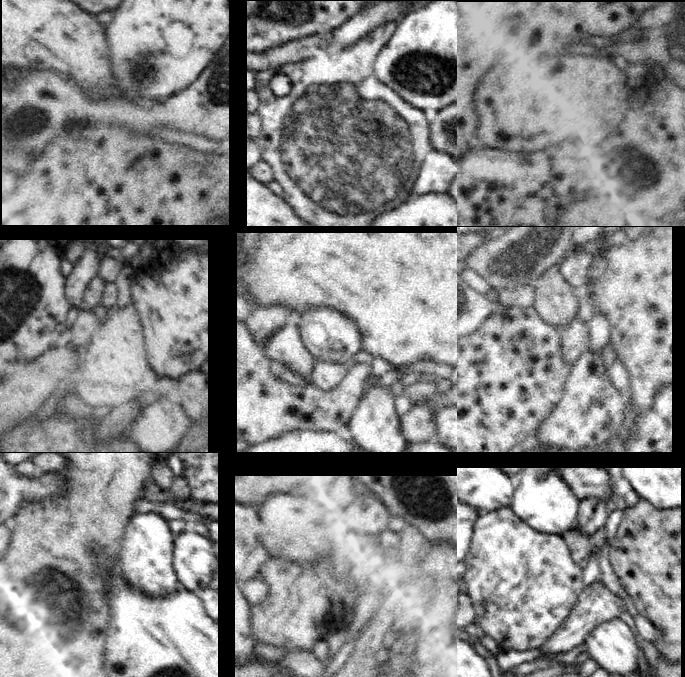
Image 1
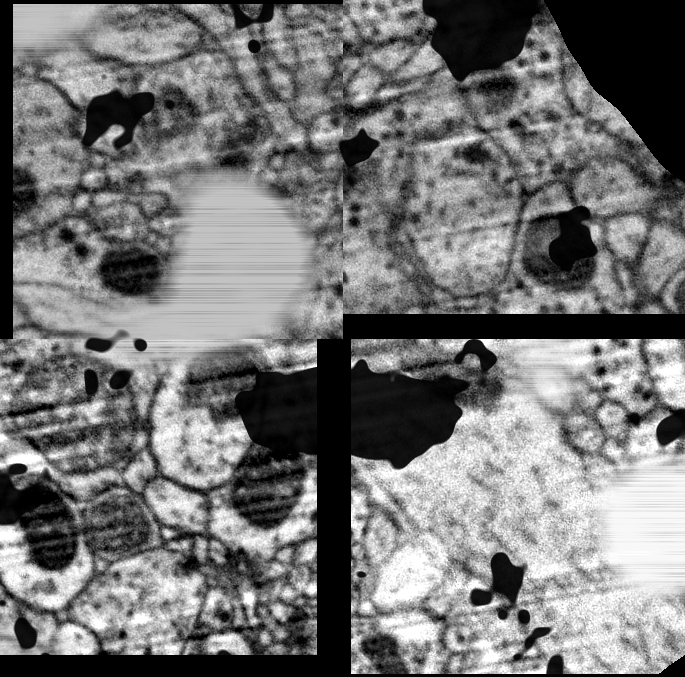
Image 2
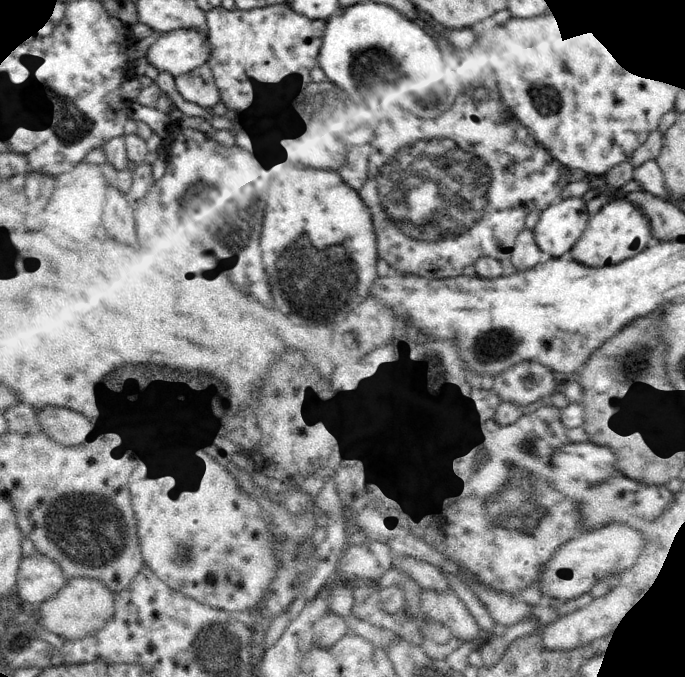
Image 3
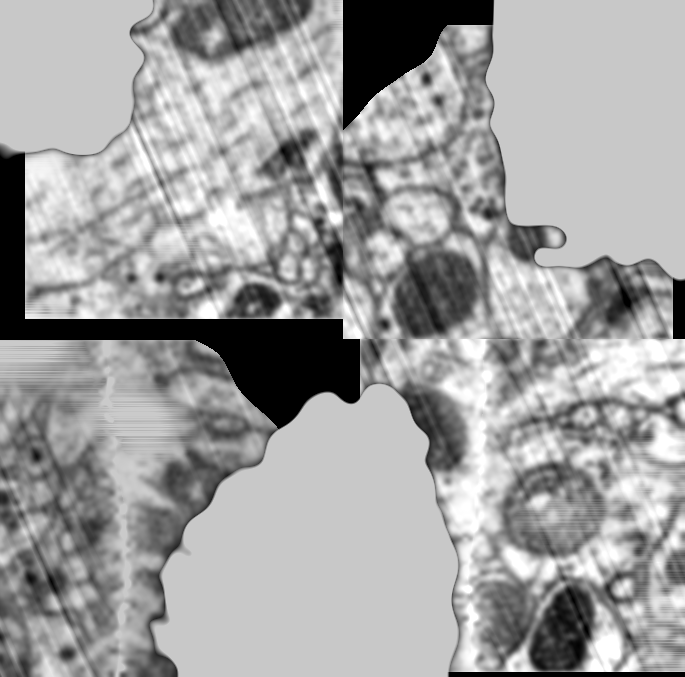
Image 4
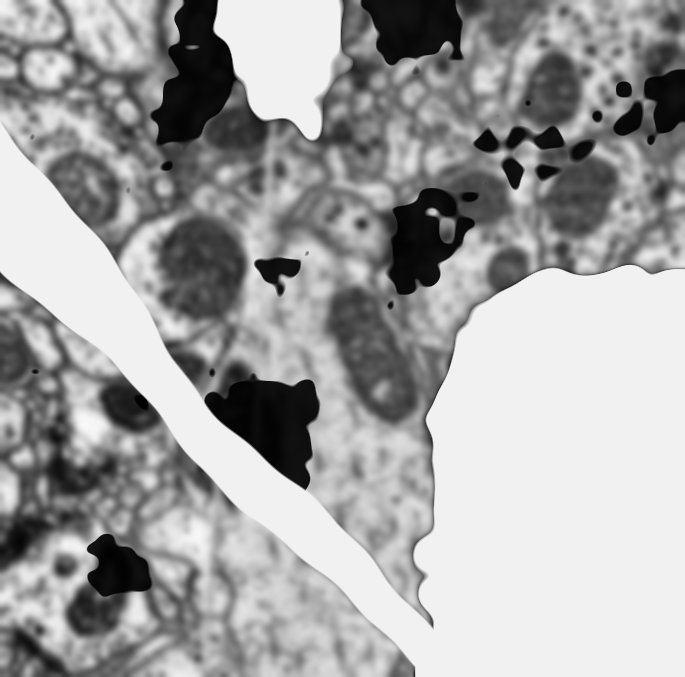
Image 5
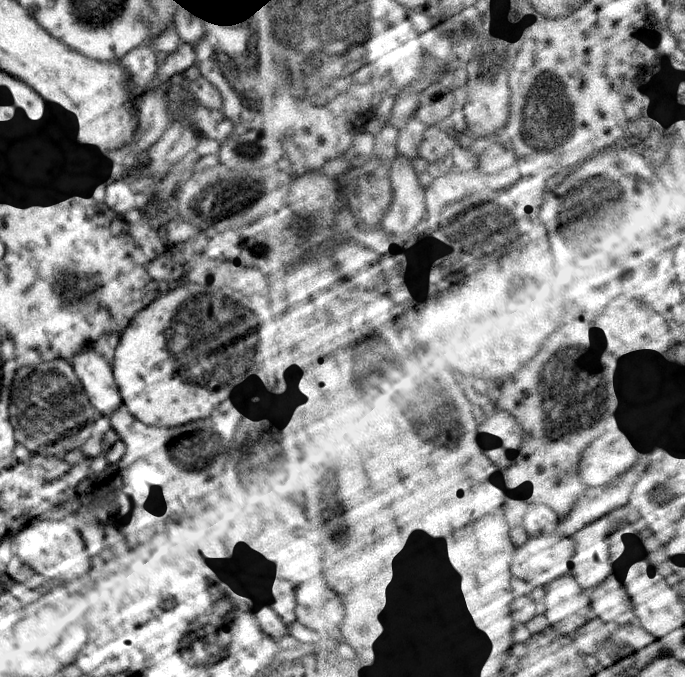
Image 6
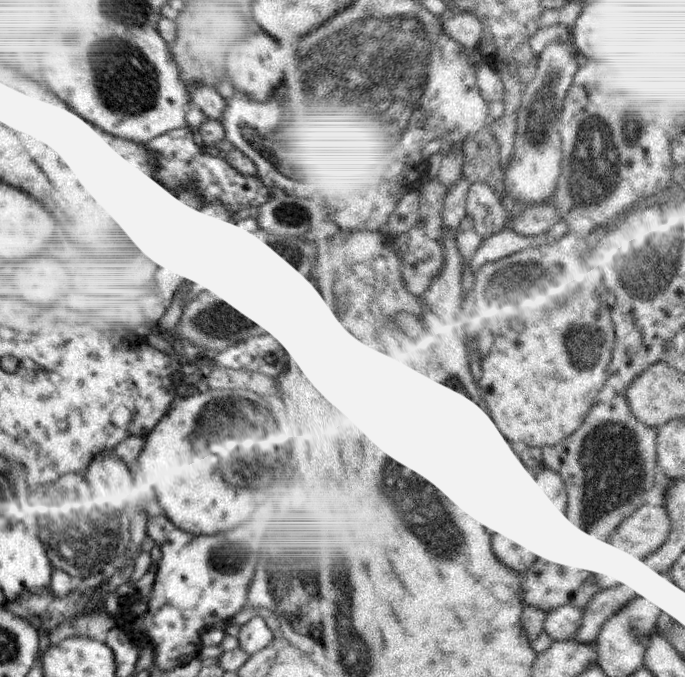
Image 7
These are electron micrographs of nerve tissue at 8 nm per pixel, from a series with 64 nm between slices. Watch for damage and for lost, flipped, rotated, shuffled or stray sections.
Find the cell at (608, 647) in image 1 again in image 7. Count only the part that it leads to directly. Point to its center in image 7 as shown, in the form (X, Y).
(82, 668)

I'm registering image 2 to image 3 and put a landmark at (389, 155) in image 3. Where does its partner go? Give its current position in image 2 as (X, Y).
(99, 464)

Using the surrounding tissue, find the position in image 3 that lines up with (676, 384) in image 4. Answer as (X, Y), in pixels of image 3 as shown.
(590, 274)

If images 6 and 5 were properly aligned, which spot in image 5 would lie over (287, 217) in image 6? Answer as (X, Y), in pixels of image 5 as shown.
(282, 158)

